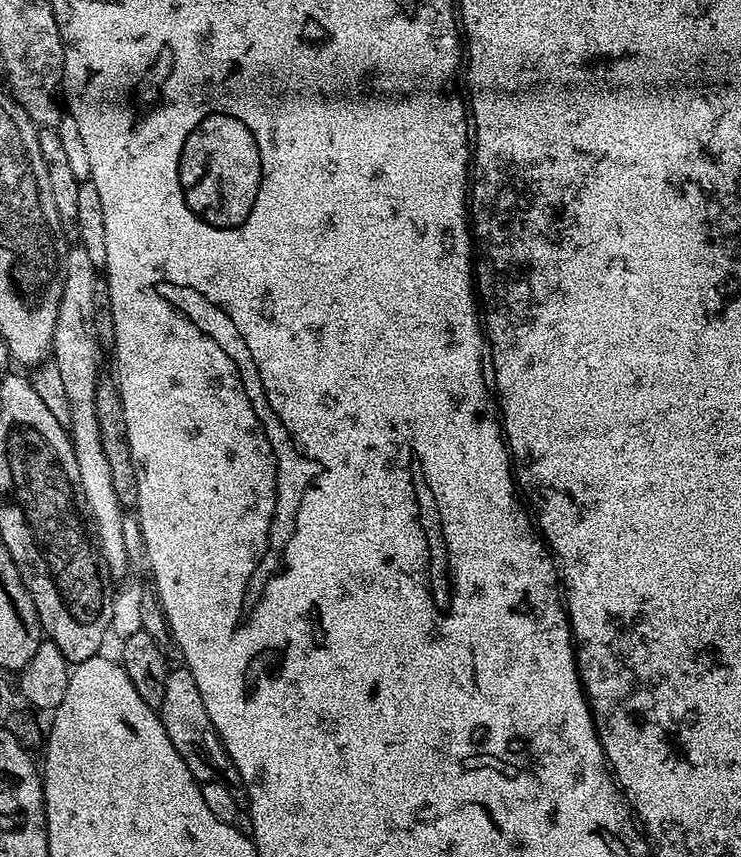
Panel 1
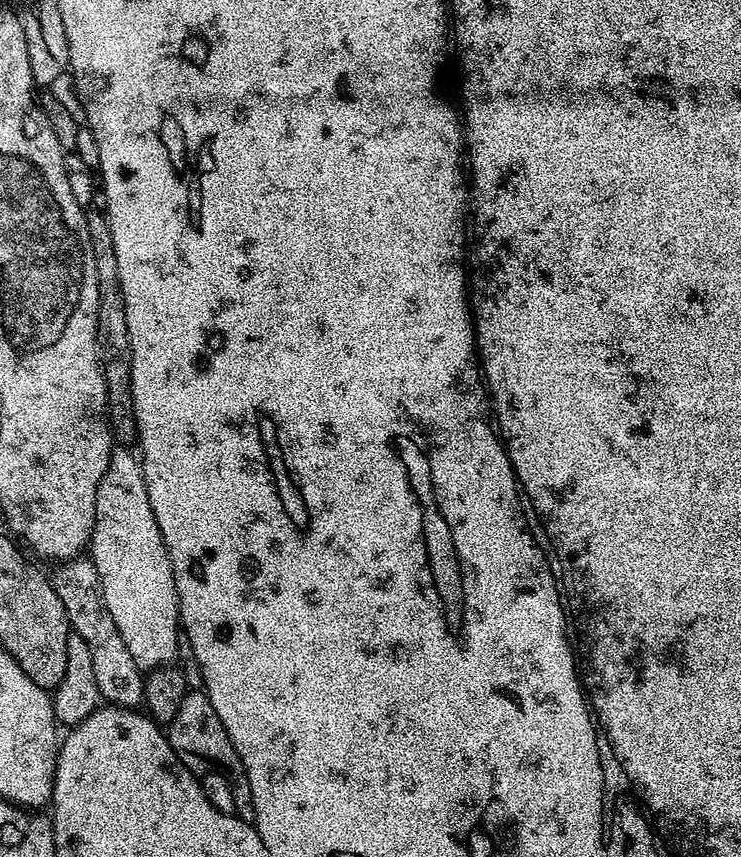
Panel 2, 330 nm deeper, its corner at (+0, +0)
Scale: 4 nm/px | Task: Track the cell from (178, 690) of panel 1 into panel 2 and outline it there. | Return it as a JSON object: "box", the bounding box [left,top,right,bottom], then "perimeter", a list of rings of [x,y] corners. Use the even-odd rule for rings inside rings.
{"box":[166,690,255,821],"perimeter":[[[189,690],[186,698],[182,698],[182,706],[178,706],[178,714],[174,714],[174,722],[167,725],[166,735],[177,756],[181,758],[193,756],[196,760],[217,764],[222,771],[228,772],[228,780],[232,783],[233,806],[231,805],[231,807],[234,809],[235,815],[242,820],[255,821],[254,802],[250,794],[250,782],[246,778],[246,770],[230,742],[230,734],[226,734],[226,726],[222,726],[222,718],[218,718],[218,710],[214,710],[214,702],[210,702],[207,692]]]}

